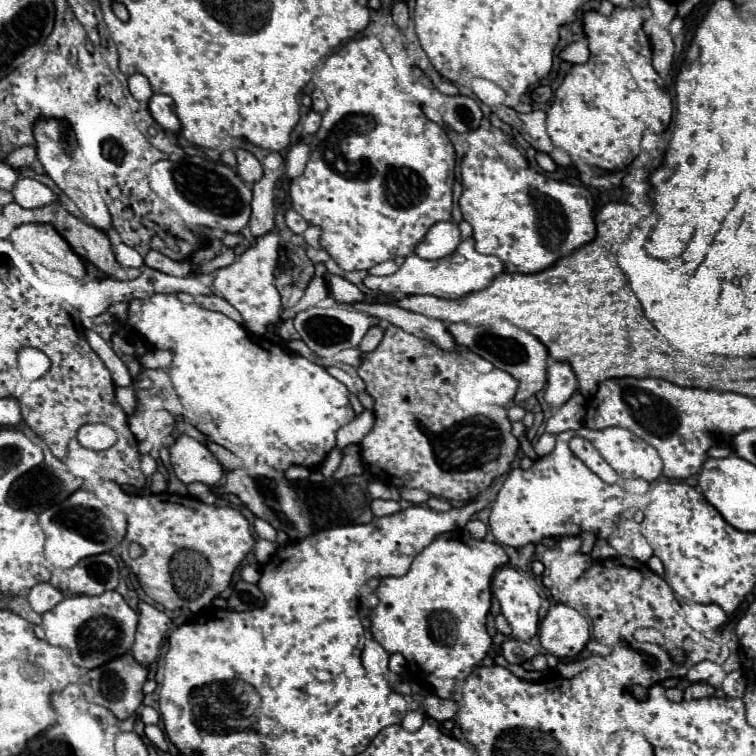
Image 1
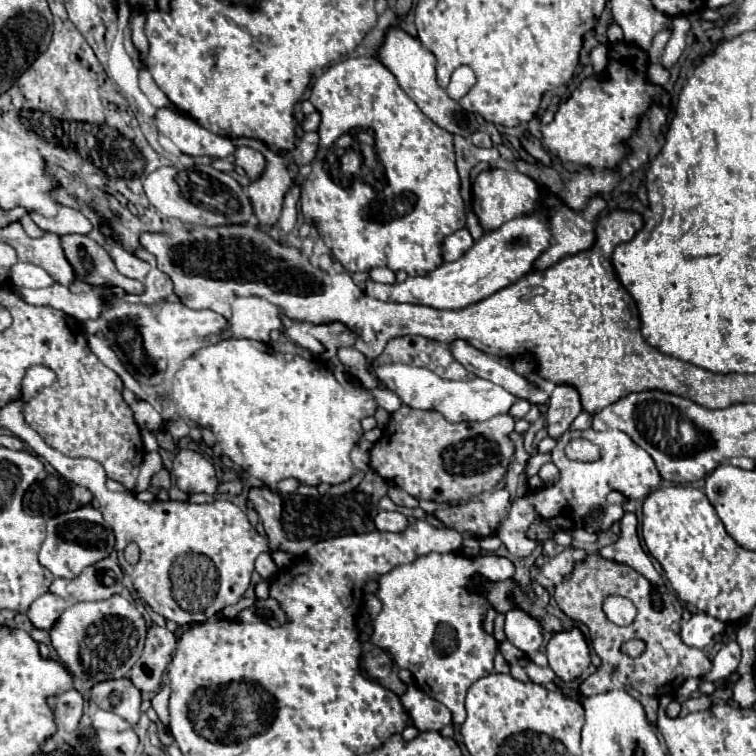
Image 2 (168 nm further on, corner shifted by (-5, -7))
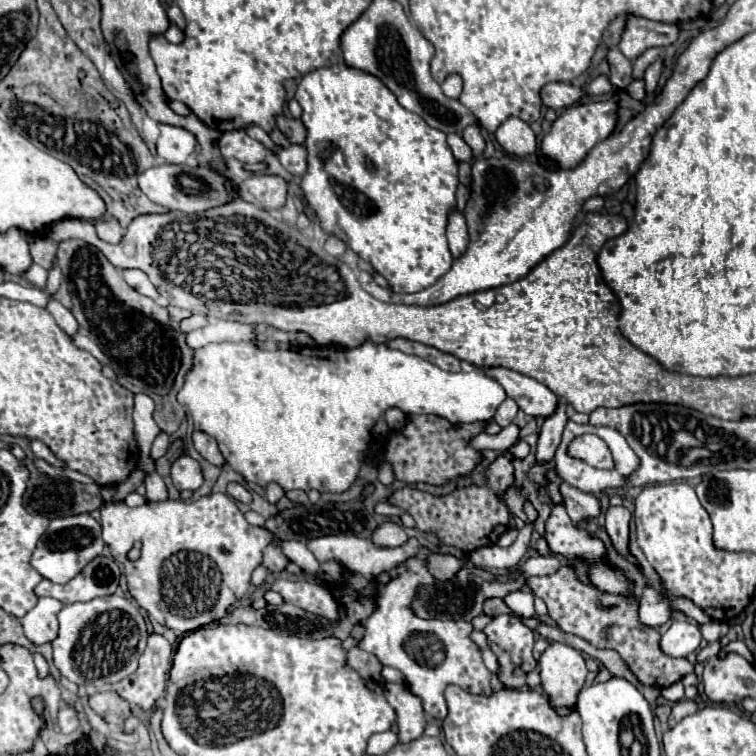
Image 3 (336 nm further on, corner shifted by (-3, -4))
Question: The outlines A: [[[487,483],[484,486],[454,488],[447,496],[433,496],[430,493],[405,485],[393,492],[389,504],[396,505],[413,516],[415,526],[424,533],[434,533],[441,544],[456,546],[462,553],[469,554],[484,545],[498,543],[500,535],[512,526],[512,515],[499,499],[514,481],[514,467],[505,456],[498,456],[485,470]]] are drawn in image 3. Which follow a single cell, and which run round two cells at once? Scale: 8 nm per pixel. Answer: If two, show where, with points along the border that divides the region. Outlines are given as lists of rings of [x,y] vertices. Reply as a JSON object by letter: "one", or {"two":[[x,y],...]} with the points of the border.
{"A":"one"}

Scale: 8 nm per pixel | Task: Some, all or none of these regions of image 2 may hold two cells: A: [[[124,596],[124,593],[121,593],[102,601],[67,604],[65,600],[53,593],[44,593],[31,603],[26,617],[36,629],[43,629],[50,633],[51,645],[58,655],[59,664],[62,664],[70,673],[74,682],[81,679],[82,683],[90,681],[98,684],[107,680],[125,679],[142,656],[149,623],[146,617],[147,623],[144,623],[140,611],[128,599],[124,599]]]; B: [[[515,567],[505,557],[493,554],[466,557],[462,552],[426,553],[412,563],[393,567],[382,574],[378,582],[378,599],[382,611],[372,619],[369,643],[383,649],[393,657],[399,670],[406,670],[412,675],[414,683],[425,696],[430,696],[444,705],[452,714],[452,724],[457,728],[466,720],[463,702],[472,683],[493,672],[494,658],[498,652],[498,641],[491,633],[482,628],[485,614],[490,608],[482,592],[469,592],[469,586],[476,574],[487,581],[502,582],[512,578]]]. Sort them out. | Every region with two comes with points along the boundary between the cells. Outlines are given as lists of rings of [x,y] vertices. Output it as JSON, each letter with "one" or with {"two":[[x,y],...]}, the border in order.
{"A":{"two":[[67,604],[59,618],[50,631]]},"B":"one"}

